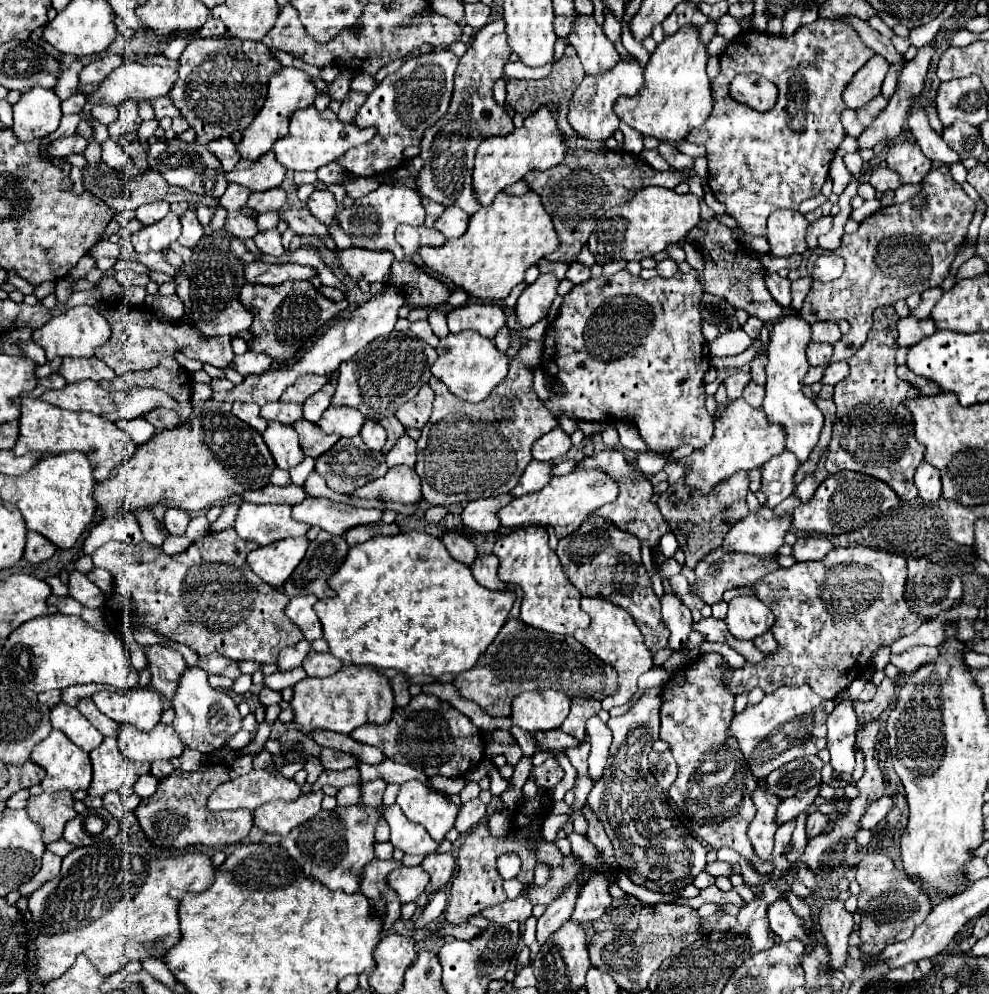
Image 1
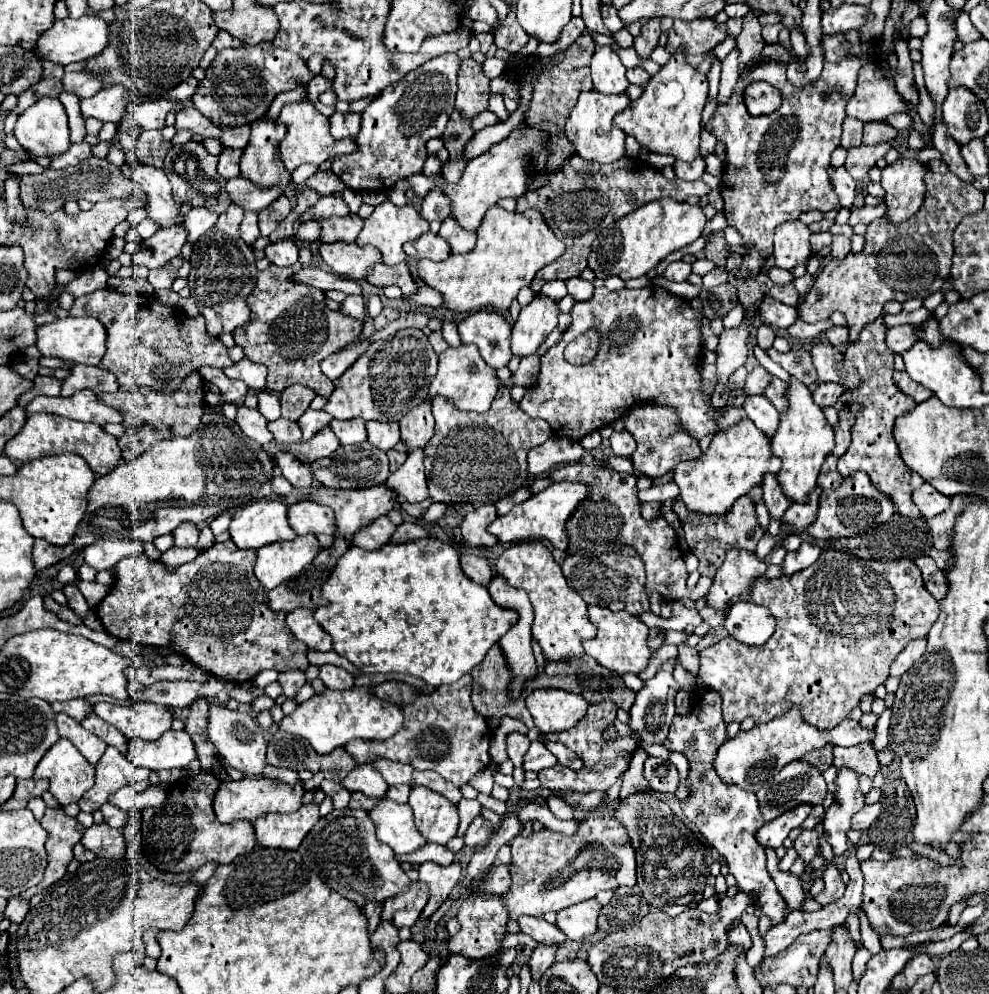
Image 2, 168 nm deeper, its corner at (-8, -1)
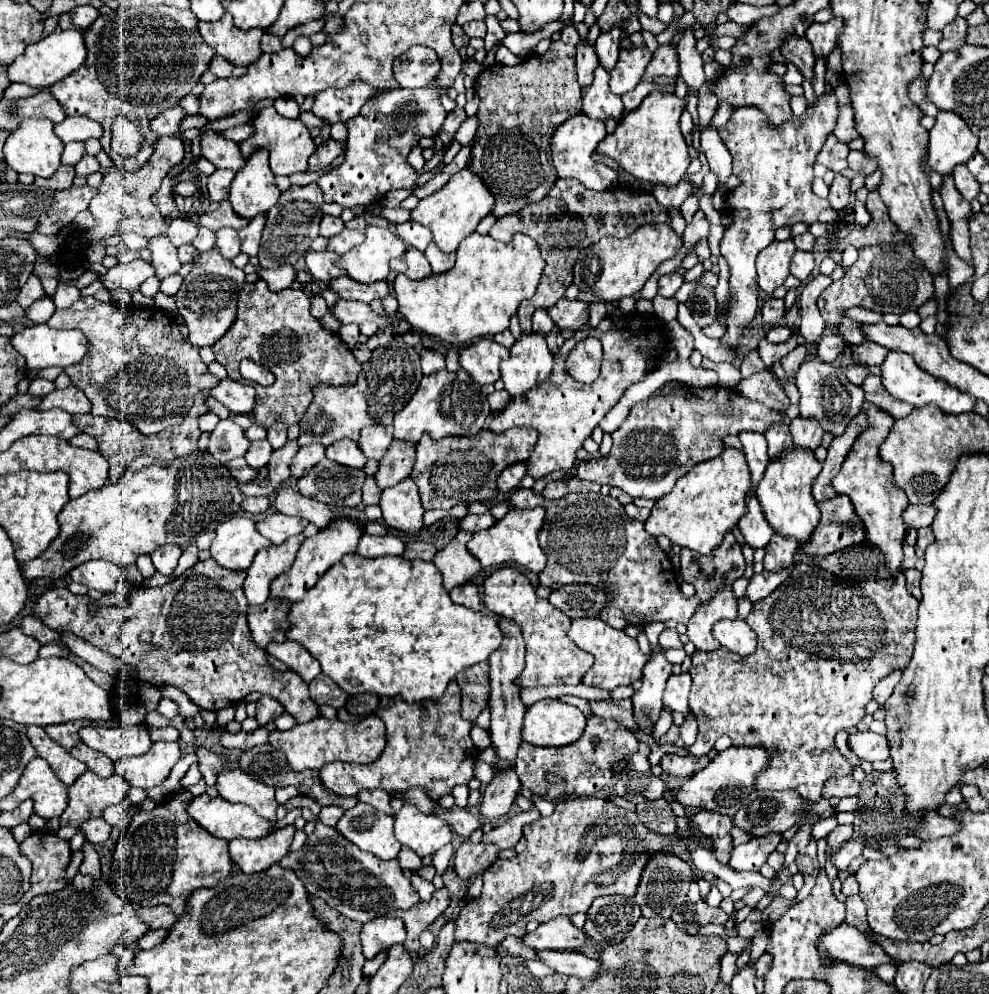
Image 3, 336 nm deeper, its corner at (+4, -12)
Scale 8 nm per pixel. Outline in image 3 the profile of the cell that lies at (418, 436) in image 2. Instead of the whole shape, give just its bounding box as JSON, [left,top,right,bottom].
[375,441,415,489]

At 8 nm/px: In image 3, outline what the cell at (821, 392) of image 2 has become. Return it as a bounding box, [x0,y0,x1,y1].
[789,417,823,451]

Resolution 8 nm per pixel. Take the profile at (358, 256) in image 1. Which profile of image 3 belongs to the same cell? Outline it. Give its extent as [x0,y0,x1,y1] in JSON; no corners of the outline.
[305,251,345,283]

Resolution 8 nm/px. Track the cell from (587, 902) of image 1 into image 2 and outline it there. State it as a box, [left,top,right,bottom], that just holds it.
[557,898,603,940]

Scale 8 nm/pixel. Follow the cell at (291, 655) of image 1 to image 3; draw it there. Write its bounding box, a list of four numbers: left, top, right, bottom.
[257,697,283,727]

